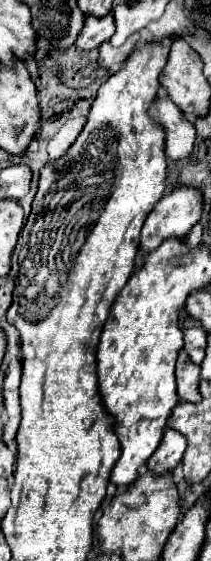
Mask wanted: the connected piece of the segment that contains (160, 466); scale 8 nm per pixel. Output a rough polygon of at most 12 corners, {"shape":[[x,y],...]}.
{"shape":[[166,429],[146,467],[156,475],[174,471],[186,437]]}

